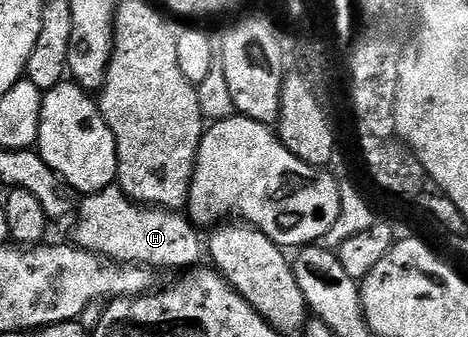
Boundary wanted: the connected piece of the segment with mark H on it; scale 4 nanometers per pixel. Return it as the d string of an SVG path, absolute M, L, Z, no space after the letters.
M117 185L89 194L83 201L78 209L81 220L75 242L86 251L96 252L117 263L132 263L152 269L170 267L175 271L193 268L203 260L204 243L200 241L198 229L179 212L137 204Z

